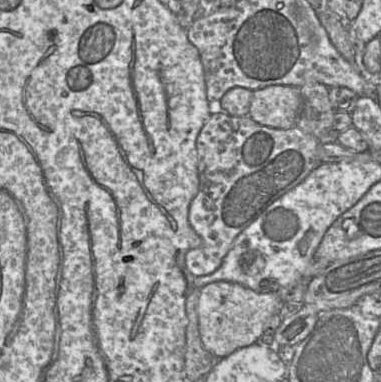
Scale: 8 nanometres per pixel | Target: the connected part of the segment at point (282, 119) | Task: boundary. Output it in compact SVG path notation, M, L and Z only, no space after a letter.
M271 85L253 91L249 117L264 126L288 129L296 125L300 108L299 87Z

